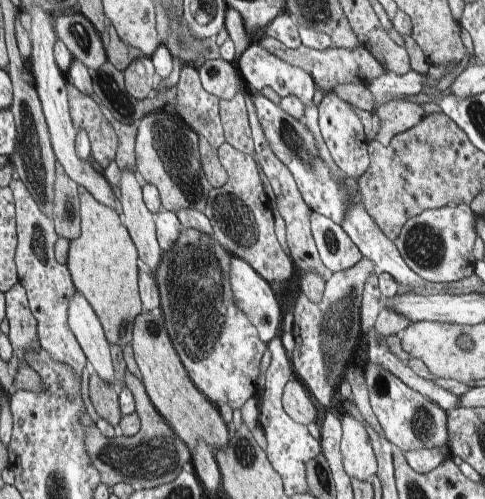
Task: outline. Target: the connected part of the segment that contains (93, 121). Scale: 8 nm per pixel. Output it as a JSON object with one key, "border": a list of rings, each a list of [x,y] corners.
{"border":[[[69,81],[65,90],[73,126],[77,132],[78,130],[86,132],[91,145],[92,158],[105,169],[115,158],[118,147],[116,134],[107,122],[107,118],[100,112],[99,104],[96,104],[90,96],[83,94]]]}

